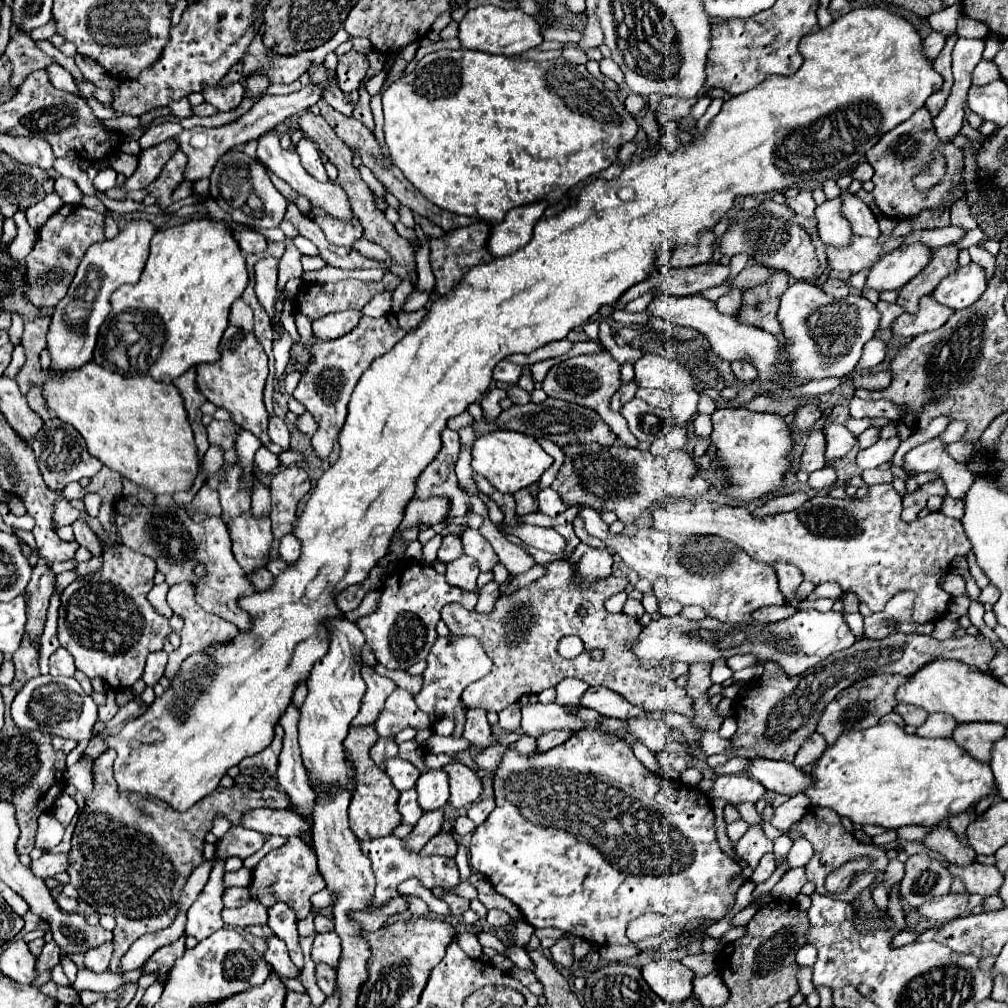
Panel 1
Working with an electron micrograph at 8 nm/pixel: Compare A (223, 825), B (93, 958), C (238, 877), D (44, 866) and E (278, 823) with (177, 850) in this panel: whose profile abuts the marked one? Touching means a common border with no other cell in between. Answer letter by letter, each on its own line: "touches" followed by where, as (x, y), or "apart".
A: touches (222, 815)
B: touches (112, 954)
C: apart
D: touches (69, 862)
E: touches (264, 807)

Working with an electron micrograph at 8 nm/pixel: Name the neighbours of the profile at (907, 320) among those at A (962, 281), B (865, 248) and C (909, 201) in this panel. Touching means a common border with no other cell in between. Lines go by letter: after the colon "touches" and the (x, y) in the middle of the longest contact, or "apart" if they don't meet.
A: touches (941, 303)
B: apart
C: apart

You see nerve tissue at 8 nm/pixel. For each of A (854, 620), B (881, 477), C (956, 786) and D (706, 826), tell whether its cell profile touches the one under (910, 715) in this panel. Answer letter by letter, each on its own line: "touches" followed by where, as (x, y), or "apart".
A: apart
B: apart
C: touches (851, 731)
D: apart

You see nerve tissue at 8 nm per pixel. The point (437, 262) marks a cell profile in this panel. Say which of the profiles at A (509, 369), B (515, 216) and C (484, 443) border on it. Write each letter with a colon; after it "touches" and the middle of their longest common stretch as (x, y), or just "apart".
A: apart
B: touches (487, 243)
C: apart

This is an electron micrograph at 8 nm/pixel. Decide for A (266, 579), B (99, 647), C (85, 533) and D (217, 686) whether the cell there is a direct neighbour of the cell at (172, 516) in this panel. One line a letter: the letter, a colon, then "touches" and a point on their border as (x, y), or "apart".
A: touches (251, 582)
B: touches (141, 553)
C: apart
D: touches (245, 611)

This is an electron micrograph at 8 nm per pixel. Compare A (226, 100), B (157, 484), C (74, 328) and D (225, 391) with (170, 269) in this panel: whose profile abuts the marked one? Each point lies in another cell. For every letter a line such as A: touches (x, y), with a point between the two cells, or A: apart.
A: apart
B: touches (130, 376)
C: touches (116, 289)
D: touches (219, 350)

